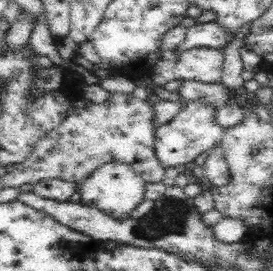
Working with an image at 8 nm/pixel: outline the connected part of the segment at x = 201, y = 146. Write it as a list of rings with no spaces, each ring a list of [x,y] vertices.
[[[194,99],[180,107],[170,122],[157,127],[155,153],[160,164],[164,168],[185,165],[219,145],[226,130],[216,123],[216,112],[216,107],[204,99]]]

